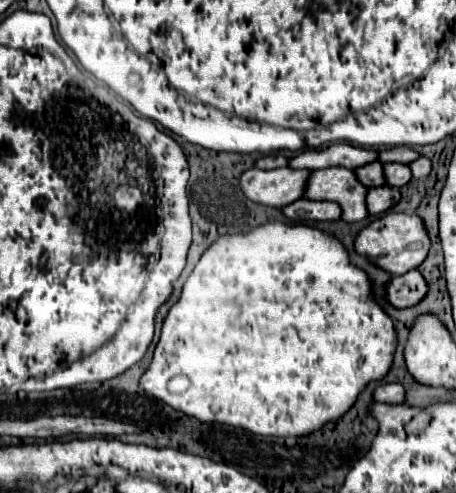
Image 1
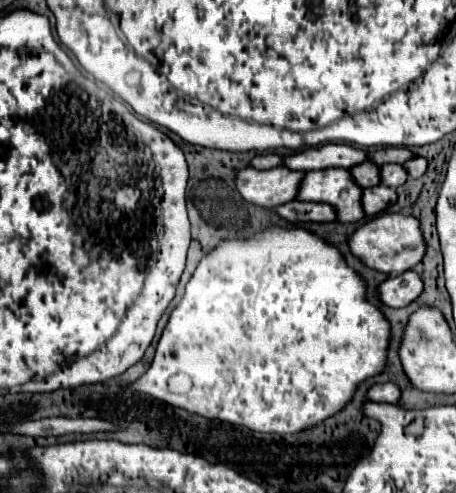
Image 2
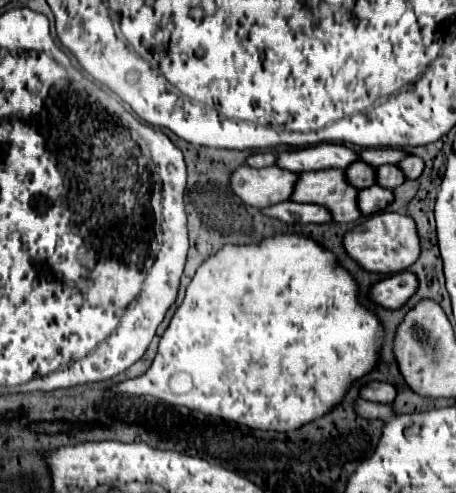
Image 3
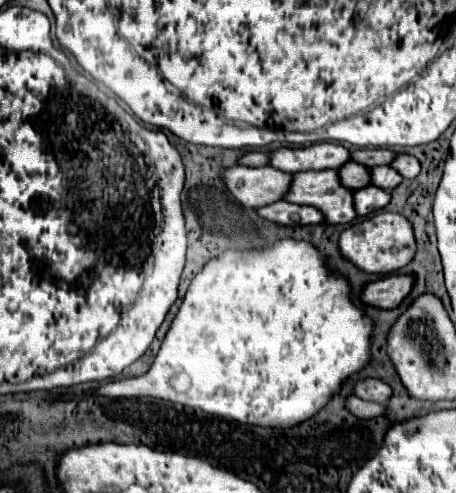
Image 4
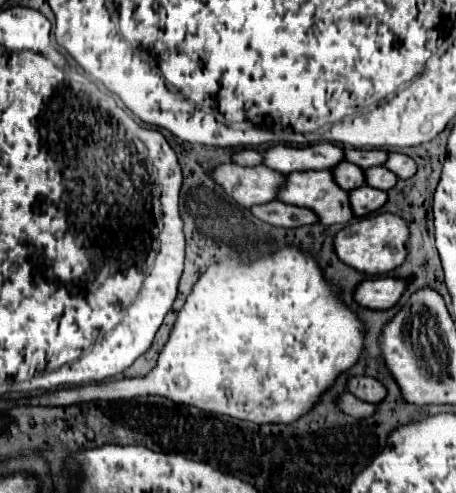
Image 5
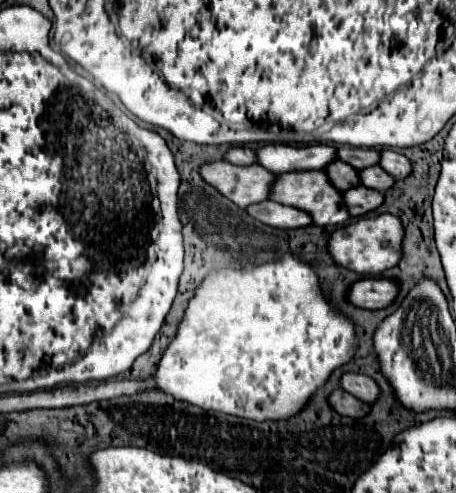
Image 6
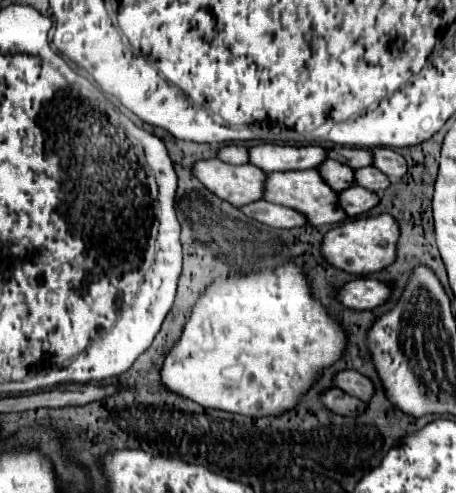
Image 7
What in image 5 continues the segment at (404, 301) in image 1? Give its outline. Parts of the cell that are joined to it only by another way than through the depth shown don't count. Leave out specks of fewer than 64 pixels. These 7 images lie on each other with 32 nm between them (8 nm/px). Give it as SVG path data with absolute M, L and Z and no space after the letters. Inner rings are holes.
M386 276L378 280L364 280L354 290L354 302L358 302L362 308L386 310L398 302L404 288L406 282L400 278Z

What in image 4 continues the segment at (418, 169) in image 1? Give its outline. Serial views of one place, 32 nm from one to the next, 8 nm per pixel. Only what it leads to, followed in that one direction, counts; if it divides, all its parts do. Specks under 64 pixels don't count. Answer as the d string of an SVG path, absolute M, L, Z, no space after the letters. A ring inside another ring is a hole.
M396 154L394 160L390 162L390 168L394 168L402 178L414 178L420 172L418 160L408 154Z

